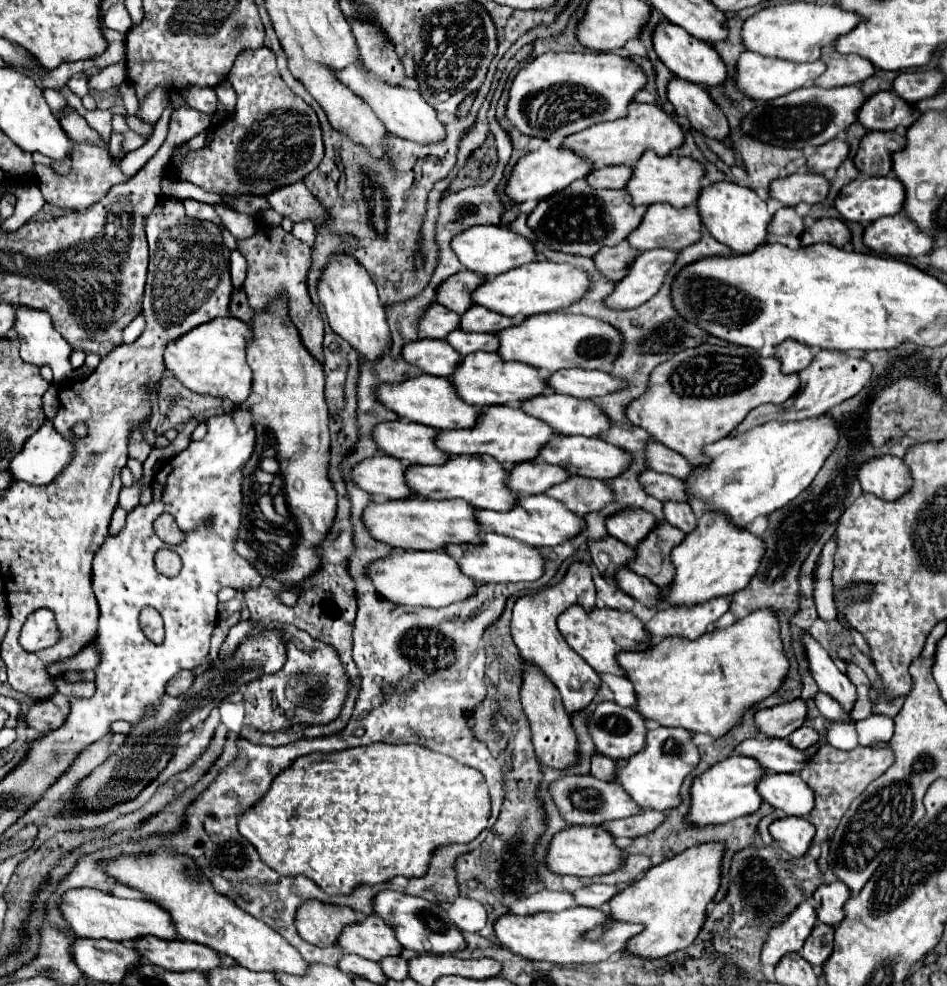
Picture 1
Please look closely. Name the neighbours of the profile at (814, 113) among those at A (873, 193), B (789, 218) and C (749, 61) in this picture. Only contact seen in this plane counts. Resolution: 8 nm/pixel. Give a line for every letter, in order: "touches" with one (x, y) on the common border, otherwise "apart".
A: apart
B: apart
C: touches (785, 94)

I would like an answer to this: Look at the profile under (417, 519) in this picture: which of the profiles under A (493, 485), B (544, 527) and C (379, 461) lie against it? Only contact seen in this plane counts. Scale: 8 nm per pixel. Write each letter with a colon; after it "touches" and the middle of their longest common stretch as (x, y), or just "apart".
A: touches (447, 498)
B: touches (477, 521)
C: touches (392, 499)

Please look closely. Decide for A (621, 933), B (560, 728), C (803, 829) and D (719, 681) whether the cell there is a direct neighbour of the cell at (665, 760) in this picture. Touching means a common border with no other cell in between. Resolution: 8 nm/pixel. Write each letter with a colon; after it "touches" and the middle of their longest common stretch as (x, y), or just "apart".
A: apart
B: apart
C: apart
D: touches (674, 727)

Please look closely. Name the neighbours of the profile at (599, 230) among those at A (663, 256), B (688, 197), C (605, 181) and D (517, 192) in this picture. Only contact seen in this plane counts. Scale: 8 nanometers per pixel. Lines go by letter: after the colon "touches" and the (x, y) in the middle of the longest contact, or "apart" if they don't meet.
A: apart
B: touches (631, 201)
C: touches (601, 188)
D: touches (561, 190)

